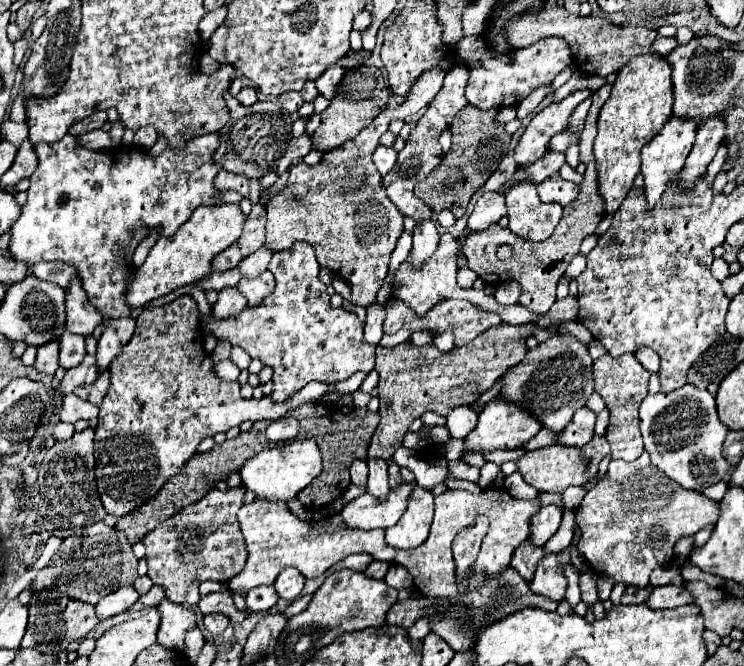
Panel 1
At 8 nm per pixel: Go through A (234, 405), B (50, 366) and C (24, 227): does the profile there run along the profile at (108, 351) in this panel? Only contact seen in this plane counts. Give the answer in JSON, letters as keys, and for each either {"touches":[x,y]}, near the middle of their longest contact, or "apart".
{"A":{"touches":[124,346]},"B":"apart","C":{"touches":[116,318]}}

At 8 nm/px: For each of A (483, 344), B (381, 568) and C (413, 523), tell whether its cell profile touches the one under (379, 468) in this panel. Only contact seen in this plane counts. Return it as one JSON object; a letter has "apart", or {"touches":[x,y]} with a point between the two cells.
{"A":{"touches":[377,457]},"B":"apart","C":"apart"}

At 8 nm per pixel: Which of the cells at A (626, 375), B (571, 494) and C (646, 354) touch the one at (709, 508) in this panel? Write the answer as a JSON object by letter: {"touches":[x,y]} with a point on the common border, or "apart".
{"A":{"touches":[628,461]},"B":{"touches":[581,500]},"C":"apart"}

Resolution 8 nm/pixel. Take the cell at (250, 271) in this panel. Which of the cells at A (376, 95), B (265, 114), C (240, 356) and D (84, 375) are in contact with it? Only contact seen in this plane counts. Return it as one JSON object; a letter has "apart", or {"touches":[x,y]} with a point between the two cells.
{"A":"apart","B":"apart","C":"apart","D":"apart"}

